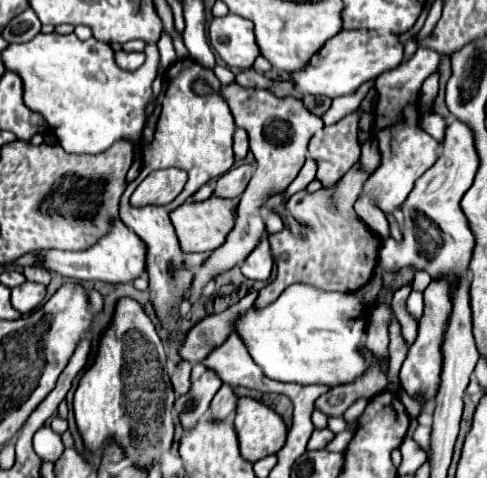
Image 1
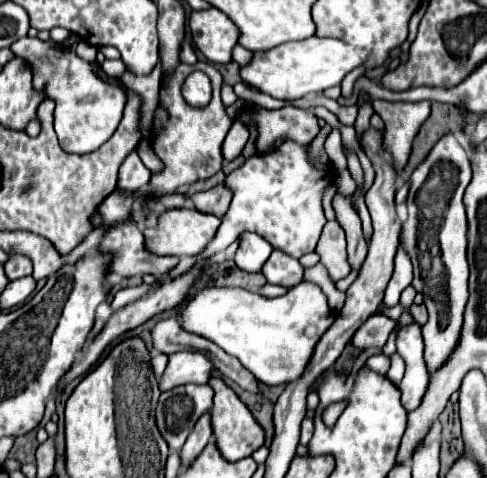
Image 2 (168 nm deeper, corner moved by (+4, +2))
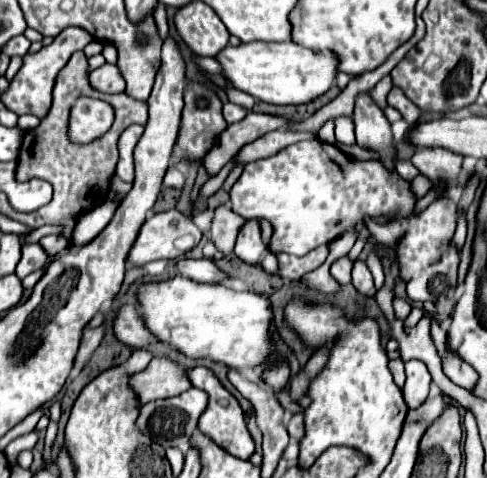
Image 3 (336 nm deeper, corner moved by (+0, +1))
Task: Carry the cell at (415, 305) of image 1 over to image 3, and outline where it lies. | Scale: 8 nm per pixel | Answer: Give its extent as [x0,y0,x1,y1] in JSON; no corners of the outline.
[403,360,431,408]

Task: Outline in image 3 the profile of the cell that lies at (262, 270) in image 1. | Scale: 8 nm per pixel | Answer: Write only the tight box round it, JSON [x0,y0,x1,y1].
[235,220,267,266]

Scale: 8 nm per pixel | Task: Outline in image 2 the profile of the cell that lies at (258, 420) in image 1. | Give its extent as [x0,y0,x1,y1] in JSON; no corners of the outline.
[209,377,263,461]

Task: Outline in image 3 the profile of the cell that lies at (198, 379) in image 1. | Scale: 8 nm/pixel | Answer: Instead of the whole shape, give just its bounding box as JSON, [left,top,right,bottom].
[137,388,209,452]

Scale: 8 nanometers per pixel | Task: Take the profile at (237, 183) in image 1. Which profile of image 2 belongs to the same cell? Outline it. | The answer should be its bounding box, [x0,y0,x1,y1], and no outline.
[191,183,233,219]

